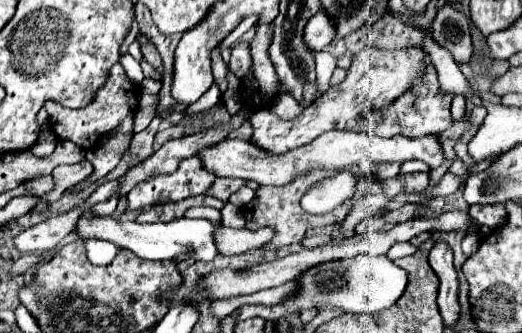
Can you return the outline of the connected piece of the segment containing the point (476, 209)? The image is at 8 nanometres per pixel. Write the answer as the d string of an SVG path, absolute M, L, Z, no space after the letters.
M472 205L468 209L472 219L480 225L486 225L488 229L498 229L504 225L506 209L504 205Z

